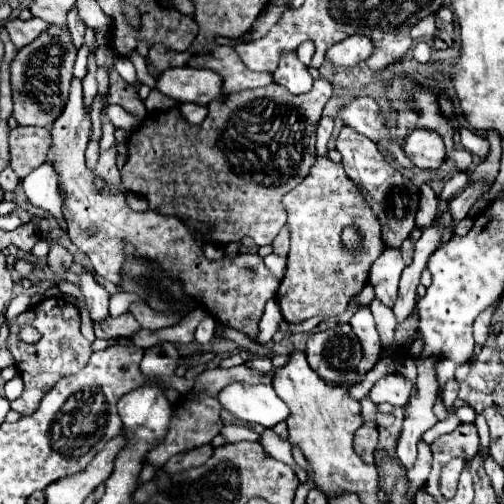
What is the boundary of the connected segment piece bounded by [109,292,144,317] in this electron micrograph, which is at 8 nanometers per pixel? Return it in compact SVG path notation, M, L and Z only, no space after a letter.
M117 293L112 295L109 300L109 313L111 317L118 317L127 312L132 302L144 302L144 300L134 293Z

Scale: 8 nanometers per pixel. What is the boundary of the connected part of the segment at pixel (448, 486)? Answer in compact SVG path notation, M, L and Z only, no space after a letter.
M451 459L447 465L445 465L445 469L443 469L443 475L441 475L441 493L445 495L445 497L449 497L449 493L455 493L455 485L457 485L457 481L459 481L459 473L461 473L461 469L465 467L463 465L465 461L461 459Z

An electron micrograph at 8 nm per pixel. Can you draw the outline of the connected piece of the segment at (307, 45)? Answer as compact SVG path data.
M306 41L303 44L301 44L297 49L298 58L303 64L309 66L314 51L315 46L313 45L313 43L311 43L311 41Z

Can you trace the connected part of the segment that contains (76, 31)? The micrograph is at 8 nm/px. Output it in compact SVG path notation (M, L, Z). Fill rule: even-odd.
M71 9L69 11L69 33L71 33L71 41L73 41L73 45L75 45L75 49L81 49L81 45L83 45L83 37L85 37L85 25L79 21L79 17L77 17L77 11L75 9Z

